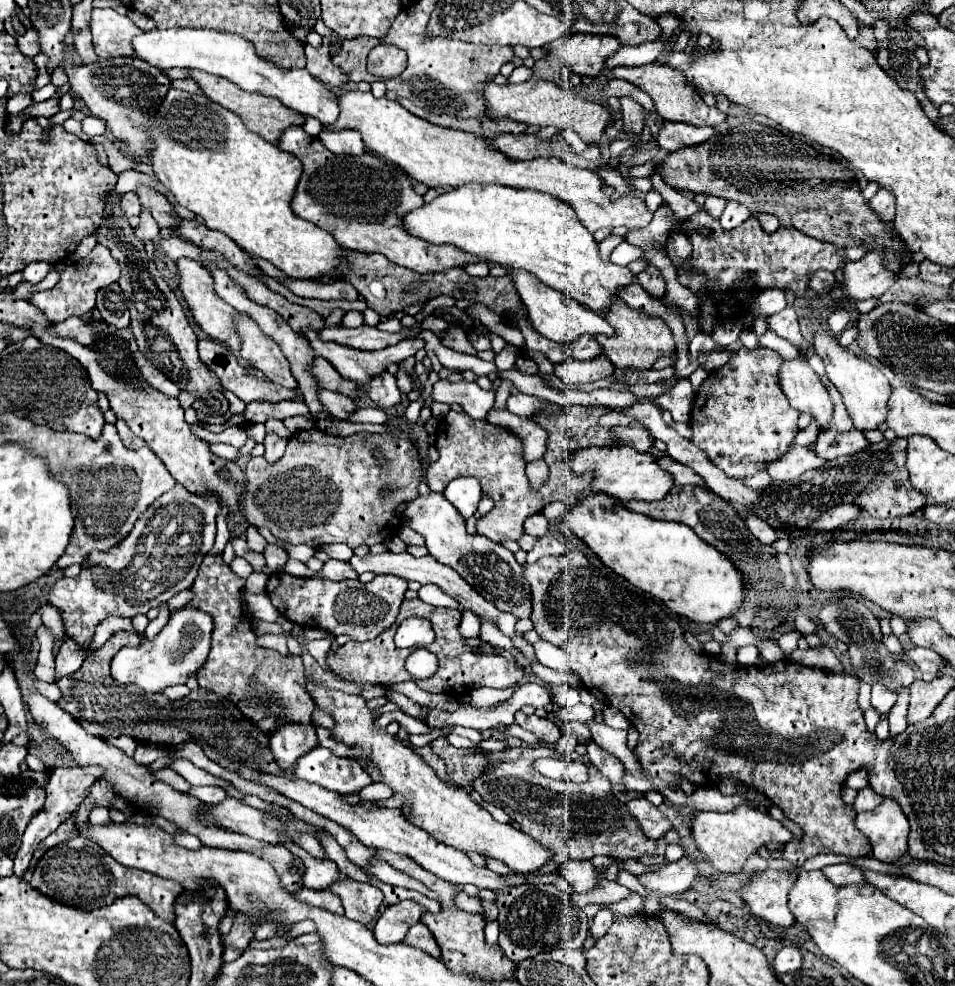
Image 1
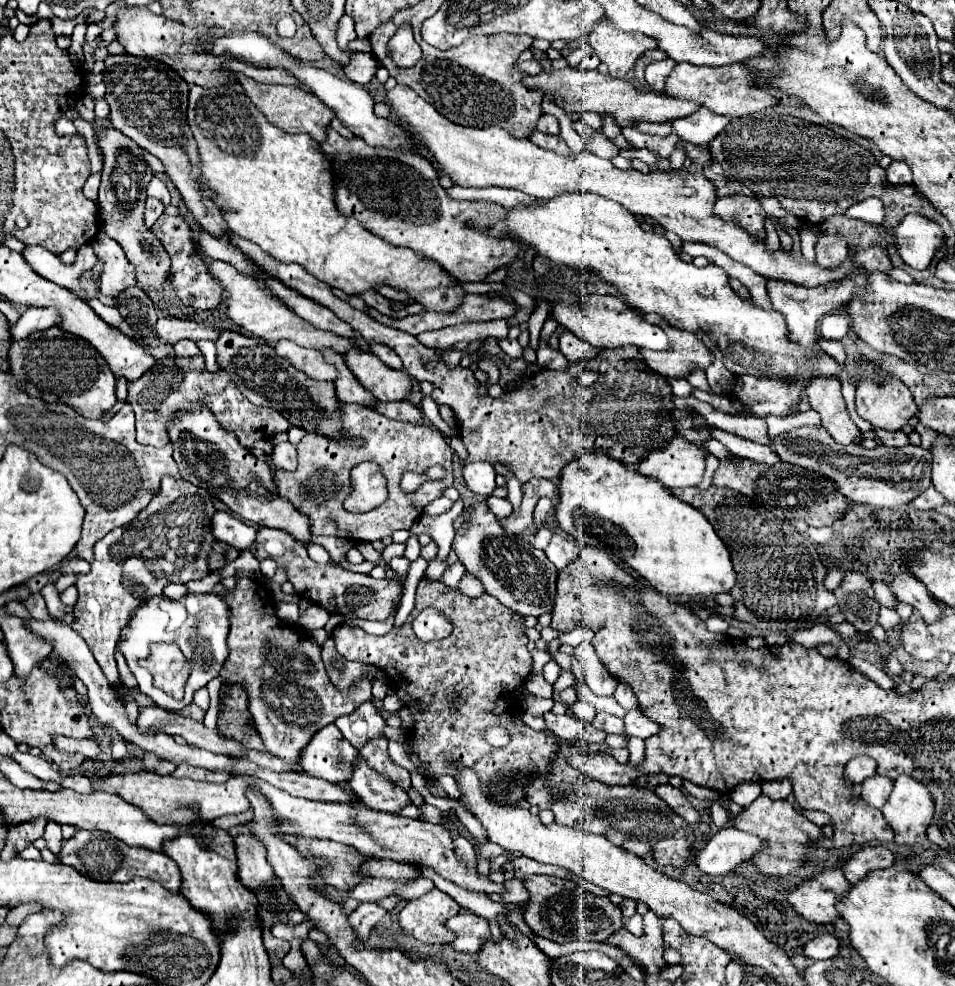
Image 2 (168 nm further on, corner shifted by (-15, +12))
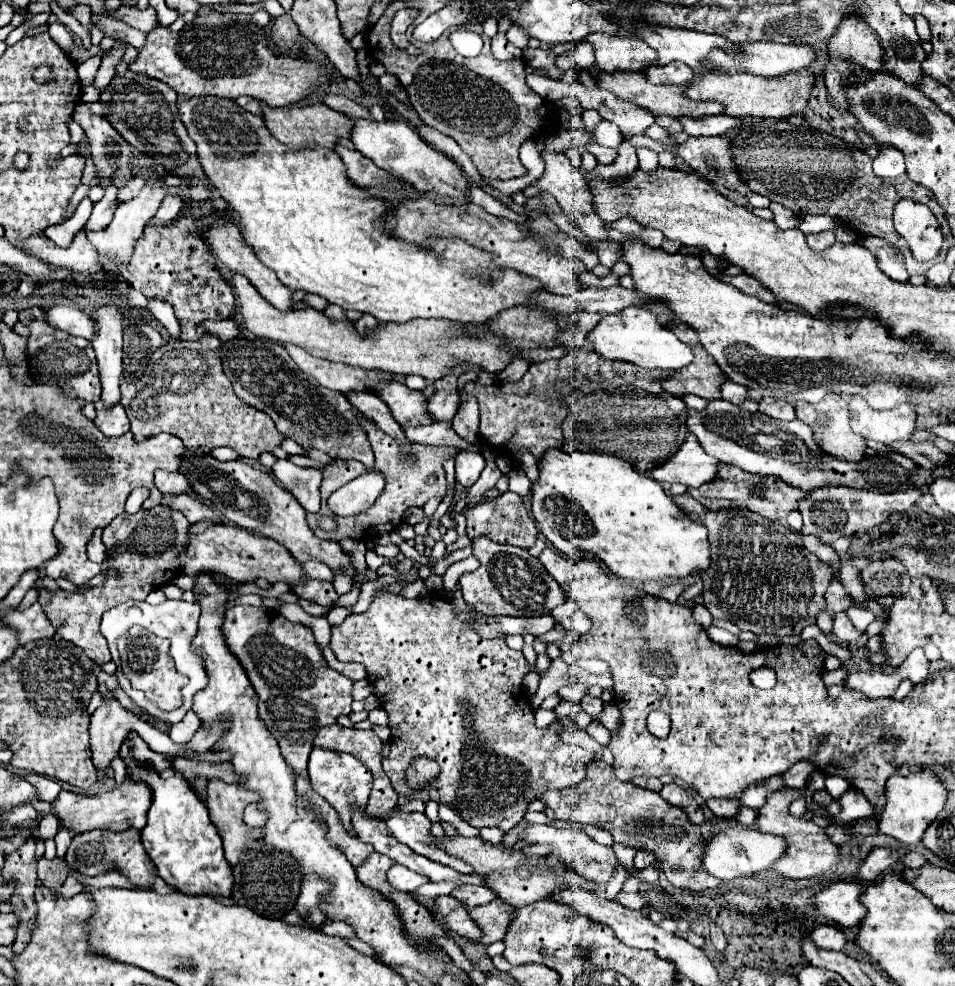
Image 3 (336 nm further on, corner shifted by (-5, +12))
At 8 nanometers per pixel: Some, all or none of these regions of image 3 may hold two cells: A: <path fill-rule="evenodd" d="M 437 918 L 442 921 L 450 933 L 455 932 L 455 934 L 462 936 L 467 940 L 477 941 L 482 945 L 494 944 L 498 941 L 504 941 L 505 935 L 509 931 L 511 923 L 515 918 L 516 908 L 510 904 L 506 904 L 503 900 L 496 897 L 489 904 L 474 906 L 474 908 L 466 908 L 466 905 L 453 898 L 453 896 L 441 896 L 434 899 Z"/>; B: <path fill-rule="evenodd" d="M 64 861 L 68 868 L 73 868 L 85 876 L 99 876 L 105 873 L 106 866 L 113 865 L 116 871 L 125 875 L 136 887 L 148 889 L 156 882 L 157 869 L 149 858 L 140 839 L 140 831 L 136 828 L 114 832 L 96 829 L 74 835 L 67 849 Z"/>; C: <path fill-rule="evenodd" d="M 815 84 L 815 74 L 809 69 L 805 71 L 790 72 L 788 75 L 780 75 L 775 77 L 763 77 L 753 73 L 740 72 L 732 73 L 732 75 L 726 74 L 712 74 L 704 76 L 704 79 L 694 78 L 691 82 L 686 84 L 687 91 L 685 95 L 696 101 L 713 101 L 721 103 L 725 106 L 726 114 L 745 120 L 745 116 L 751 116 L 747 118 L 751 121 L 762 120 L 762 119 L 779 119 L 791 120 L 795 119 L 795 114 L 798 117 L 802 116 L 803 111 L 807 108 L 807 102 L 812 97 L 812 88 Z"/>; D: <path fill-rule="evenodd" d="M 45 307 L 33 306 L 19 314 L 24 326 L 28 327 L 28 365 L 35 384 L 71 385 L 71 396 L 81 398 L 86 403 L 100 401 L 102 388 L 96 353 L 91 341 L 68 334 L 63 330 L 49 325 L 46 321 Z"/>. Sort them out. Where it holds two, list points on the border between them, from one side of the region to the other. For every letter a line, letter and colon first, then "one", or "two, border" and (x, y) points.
A: two, border (468, 909), (470, 918), (483, 934), (477, 941)
B: one
C: one
D: one

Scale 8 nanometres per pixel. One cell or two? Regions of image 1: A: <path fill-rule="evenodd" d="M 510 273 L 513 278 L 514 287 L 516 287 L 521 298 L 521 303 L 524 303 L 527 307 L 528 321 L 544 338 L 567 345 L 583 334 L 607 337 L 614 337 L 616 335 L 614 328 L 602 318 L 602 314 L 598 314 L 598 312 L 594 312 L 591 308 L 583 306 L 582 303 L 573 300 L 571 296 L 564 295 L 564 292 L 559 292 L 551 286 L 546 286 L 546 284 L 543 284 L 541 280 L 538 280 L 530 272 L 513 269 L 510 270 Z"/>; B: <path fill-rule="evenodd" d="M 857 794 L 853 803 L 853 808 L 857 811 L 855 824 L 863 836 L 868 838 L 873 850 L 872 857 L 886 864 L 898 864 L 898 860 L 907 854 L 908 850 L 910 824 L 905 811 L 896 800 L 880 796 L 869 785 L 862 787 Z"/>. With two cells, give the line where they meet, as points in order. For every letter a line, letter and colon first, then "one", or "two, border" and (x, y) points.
A: one
B: two, border (885, 798), (875, 808), (857, 812)

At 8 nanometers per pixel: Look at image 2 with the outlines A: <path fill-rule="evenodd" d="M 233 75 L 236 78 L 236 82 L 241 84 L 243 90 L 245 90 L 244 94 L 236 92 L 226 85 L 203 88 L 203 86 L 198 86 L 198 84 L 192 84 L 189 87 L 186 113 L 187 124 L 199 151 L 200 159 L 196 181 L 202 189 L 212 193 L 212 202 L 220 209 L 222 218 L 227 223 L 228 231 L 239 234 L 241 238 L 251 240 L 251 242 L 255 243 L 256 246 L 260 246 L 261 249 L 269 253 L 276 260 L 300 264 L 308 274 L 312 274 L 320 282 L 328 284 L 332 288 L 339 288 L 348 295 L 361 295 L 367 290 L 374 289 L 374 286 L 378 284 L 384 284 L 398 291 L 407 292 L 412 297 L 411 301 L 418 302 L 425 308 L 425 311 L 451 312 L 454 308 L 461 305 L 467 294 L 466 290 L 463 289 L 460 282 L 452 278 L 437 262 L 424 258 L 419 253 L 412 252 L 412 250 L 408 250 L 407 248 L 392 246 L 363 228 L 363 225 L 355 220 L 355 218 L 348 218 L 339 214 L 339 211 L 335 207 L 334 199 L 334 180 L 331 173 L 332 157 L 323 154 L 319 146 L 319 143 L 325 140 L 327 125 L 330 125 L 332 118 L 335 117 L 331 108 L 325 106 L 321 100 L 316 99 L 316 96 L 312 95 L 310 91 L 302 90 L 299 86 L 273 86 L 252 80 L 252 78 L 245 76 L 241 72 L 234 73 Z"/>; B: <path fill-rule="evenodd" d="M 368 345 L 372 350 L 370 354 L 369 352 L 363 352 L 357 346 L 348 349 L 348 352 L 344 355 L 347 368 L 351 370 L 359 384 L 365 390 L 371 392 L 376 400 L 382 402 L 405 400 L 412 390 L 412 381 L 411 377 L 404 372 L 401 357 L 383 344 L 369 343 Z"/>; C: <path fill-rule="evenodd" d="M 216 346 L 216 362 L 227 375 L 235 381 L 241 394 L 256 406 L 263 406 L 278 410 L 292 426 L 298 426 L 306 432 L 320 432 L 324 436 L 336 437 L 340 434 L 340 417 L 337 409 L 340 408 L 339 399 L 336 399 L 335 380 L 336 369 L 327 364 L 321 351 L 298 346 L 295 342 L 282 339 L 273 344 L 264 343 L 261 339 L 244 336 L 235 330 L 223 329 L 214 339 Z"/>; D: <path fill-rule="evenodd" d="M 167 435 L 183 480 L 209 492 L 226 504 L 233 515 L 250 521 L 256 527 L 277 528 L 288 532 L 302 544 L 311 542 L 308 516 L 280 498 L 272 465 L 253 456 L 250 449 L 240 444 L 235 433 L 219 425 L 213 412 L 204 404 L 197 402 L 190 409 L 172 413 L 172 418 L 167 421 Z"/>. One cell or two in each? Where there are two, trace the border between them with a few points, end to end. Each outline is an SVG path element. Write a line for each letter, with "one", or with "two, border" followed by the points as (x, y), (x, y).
A: two, border (244, 93), (253, 105), (276, 127), (289, 133), (307, 133), (318, 143)
B: two, border (371, 353), (388, 367), (403, 371)
C: two, border (272, 344), (271, 346), (278, 355), (310, 377), (331, 381)
D: one

